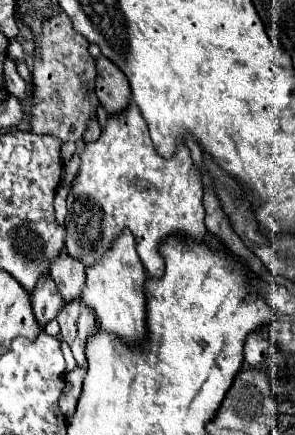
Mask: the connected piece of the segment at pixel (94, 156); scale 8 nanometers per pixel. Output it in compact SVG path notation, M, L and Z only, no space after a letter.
M134 101L118 115L108 115L100 139L86 143L80 151L80 171L68 193L66 249L84 265L94 265L124 227L132 231L136 251L150 277L162 275L164 263L158 245L168 235L188 235L196 241L206 235L198 165L182 141L170 159L160 157Z

